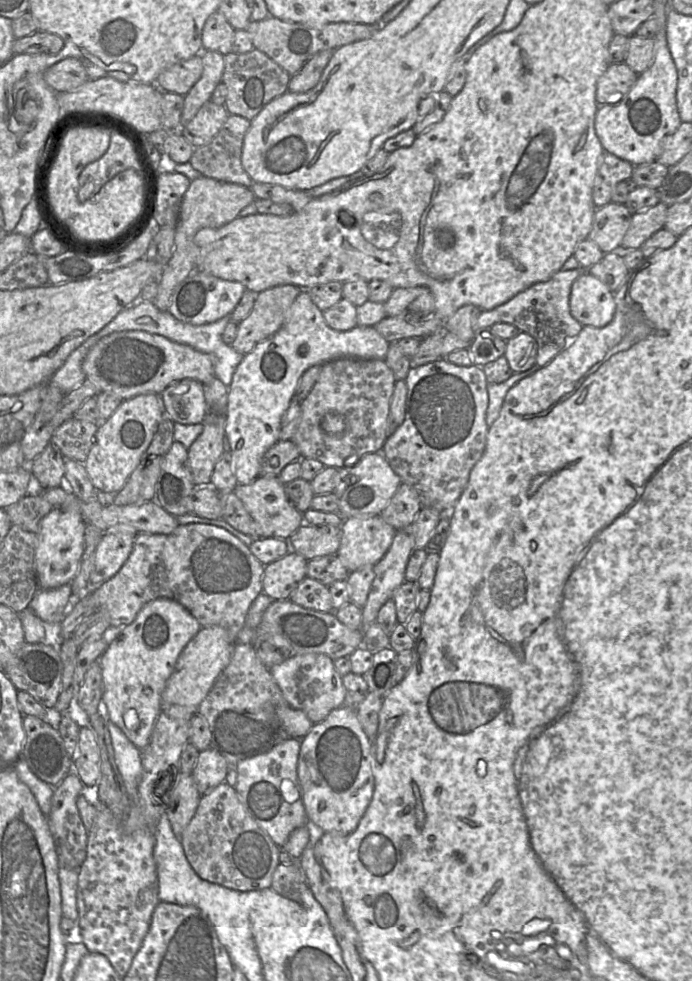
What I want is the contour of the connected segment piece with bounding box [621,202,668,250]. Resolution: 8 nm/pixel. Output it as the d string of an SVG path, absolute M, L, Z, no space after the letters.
M657 203L654 206L632 214L630 226L622 240L622 250L640 248L655 232L665 225L668 206Z

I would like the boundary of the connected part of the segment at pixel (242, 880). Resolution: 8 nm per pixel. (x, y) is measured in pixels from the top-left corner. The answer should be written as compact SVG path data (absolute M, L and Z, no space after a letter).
M227 782L201 795L197 810L179 839L199 877L230 889L251 891L269 888L280 863L280 848L255 822L235 787Z

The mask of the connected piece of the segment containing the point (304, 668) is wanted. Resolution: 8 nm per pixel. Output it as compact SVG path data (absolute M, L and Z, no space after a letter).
M305 654L290 657L269 669L292 708L303 711L314 724L323 721L329 713L345 704L345 688L334 661L324 654Z

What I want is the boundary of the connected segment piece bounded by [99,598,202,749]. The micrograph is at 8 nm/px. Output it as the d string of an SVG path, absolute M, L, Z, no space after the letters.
M157 598L147 603L136 619L121 629L99 658L102 672L102 702L107 707L110 721L139 749L143 749L150 742L154 725L163 710L162 693L181 652L201 628L198 620L180 603L167 598Z

